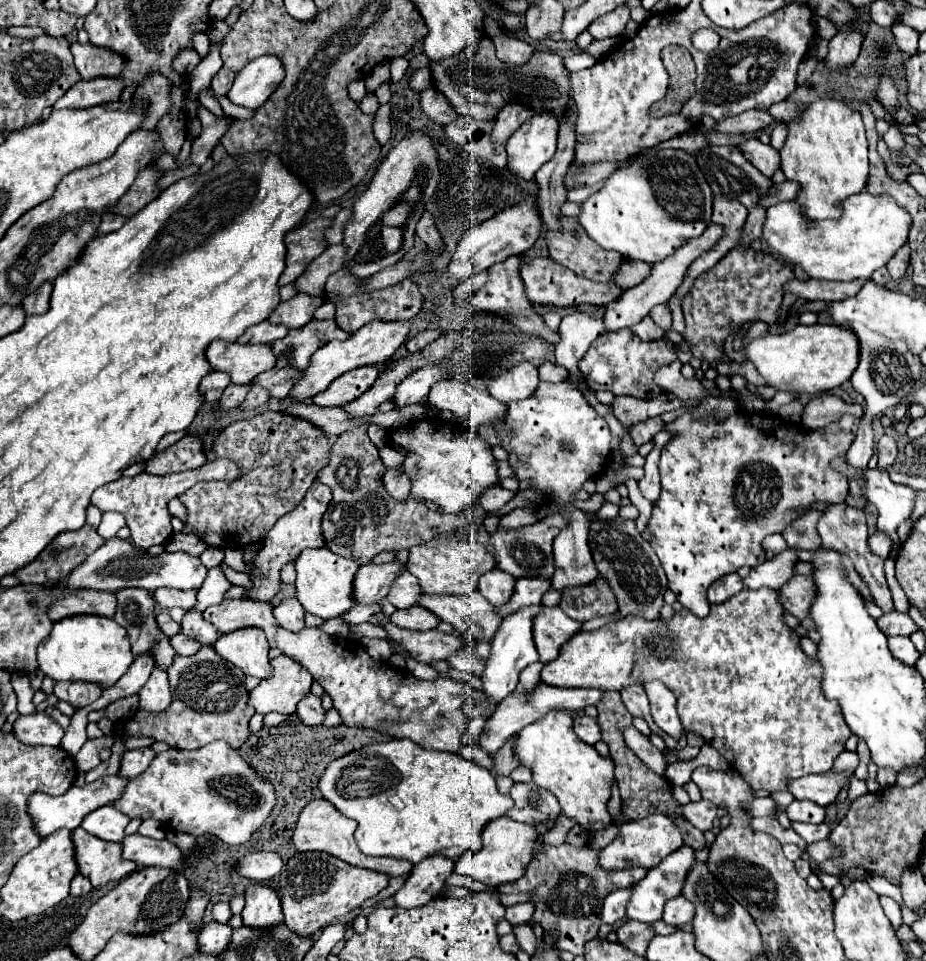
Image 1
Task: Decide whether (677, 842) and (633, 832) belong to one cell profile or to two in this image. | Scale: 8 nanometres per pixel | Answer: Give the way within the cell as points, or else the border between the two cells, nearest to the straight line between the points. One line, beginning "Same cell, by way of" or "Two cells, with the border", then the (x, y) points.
Same cell, by way of (655, 832)

